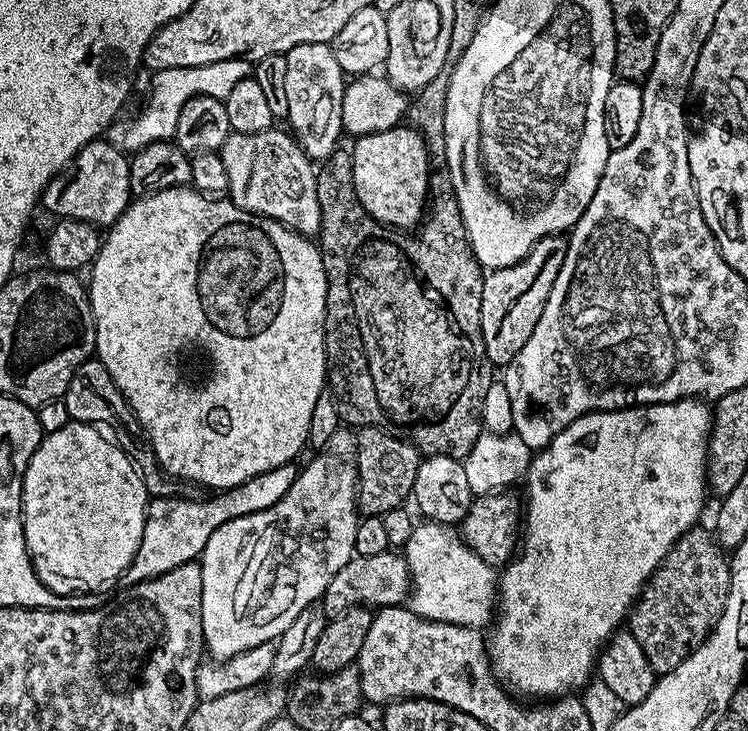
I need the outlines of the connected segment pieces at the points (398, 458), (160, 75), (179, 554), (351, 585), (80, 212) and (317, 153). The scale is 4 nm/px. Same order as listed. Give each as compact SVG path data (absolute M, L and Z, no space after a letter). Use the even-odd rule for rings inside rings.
M364 426L355 433L356 465L356 502L364 516L383 516L384 513L401 507L412 494L414 478L422 453L411 440L384 426Z
M227 60L214 62L210 66L190 66L155 73L151 77L152 89L148 92L148 101L145 102L144 109L133 118L132 125L124 132L123 147L129 153L133 153L151 144L172 140L178 126L178 114L182 114L182 106L186 106L190 98L209 96L223 101L230 94L230 90L238 86L238 82L249 79L253 72L253 65L247 60Z
M295 463L283 464L274 470L266 470L233 488L223 489L222 494L212 494L209 500L180 500L179 495L157 496L149 499L147 516L141 545L134 554L133 561L122 577L125 585L146 582L174 570L174 566L191 564L204 552L206 542L218 526L227 520L258 514L258 510L270 510L294 486L298 468Z
M389 550L373 556L353 555L352 560L346 562L346 566L342 566L342 570L338 570L338 574L334 574L334 578L330 578L330 586L326 586L322 597L322 607L325 617L331 618L342 614L347 608L359 608L361 606L367 606L373 610L395 608L403 605L409 596L410 581L405 557L399 551Z
M104 138L91 140L78 150L64 171L53 176L44 188L42 208L53 212L56 218L81 220L97 226L111 226L127 210L130 203L129 157L106 141Z
M303 44L286 53L286 120L292 123L296 143L313 162L324 161L338 147L336 139L344 132L342 94L345 83L346 74L338 66L331 44Z

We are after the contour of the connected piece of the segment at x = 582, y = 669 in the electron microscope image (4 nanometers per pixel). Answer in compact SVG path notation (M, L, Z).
M700 398L675 400L669 404L638 404L609 412L587 412L586 415L579 416L577 420L570 422L566 430L559 432L549 442L547 448L533 459L531 475L540 476L544 472L544 484L548 488L532 488L528 492L528 500L526 496L526 519L522 524L522 551L503 565L499 573L498 611L494 617L496 633L490 636L490 643L486 648L497 680L501 685L506 686L509 693L520 698L525 698L524 696L559 698L583 689L588 683L597 667L598 657L604 645L627 621L632 605L639 600L641 590L647 586L648 579L656 572L656 567L664 561L666 554L670 554L678 537L683 536L691 528L697 527L699 520L696 519L704 508L708 437L712 430L712 418L713 413L709 405Z

